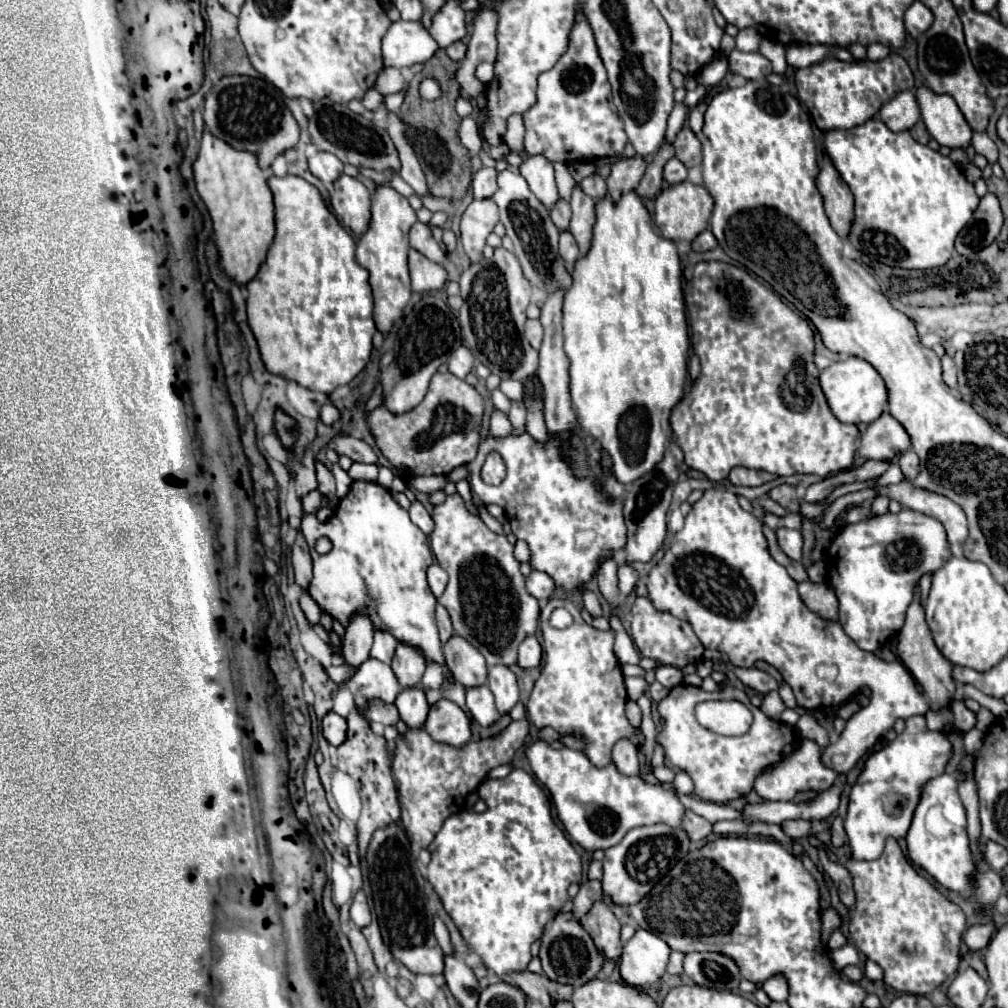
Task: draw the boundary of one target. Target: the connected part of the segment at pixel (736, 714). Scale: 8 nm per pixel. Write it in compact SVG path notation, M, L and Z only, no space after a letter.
M735 700L699 702L695 706L695 716L699 724L711 732L739 732L739 734L747 732L753 720L751 712L741 702Z

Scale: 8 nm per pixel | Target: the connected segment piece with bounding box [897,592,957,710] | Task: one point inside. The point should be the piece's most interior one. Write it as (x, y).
(916, 649)

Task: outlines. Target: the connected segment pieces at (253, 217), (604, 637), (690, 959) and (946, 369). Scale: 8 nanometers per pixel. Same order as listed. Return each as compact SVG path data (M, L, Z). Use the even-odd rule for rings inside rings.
M205 134L201 140L199 158L193 164L197 192L209 210L219 252L219 266L239 286L251 282L273 242L273 196L267 186L267 176L259 170L253 154L231 150L219 138Z
M551 598L547 602L547 606L541 610L541 632L543 632L543 652L545 652L545 664L541 670L539 680L535 682L535 688L529 696L527 702L527 714L531 724L535 724L537 728L553 728L563 736L579 736L585 740L585 750L583 754L591 760L593 766L603 768L607 764L611 764L611 750L621 738L630 739L636 746L643 747L645 737L640 728L634 728L629 724L624 715L624 707L628 696L621 674L621 664L613 652L613 642L615 642L615 630L597 630L593 626L589 626L583 618L579 608L571 602L571 600L563 600L563 598ZM555 608L567 608L573 614L573 624L565 630L557 630L551 628L549 624L549 616Z
M691 952L683 960L683 972L699 986L737 992L741 974L737 964L715 952Z
M943 356L941 358L941 366L943 366L943 380L949 388L955 388L957 386L957 370L955 370L955 364L949 356Z

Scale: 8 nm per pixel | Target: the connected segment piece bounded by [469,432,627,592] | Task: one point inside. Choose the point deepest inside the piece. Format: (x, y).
(569, 527)

